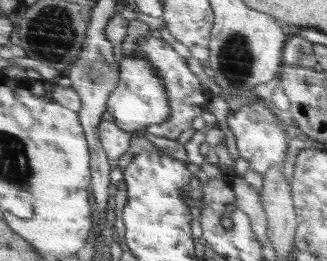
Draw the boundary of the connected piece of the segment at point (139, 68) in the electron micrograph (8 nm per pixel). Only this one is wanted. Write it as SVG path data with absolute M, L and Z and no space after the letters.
M139 48L135 49L132 57L129 59L124 57L119 64L119 81L109 94L106 108L116 126L125 131L140 133L140 128L146 128L148 124L155 125L167 121L171 107L166 86Z

